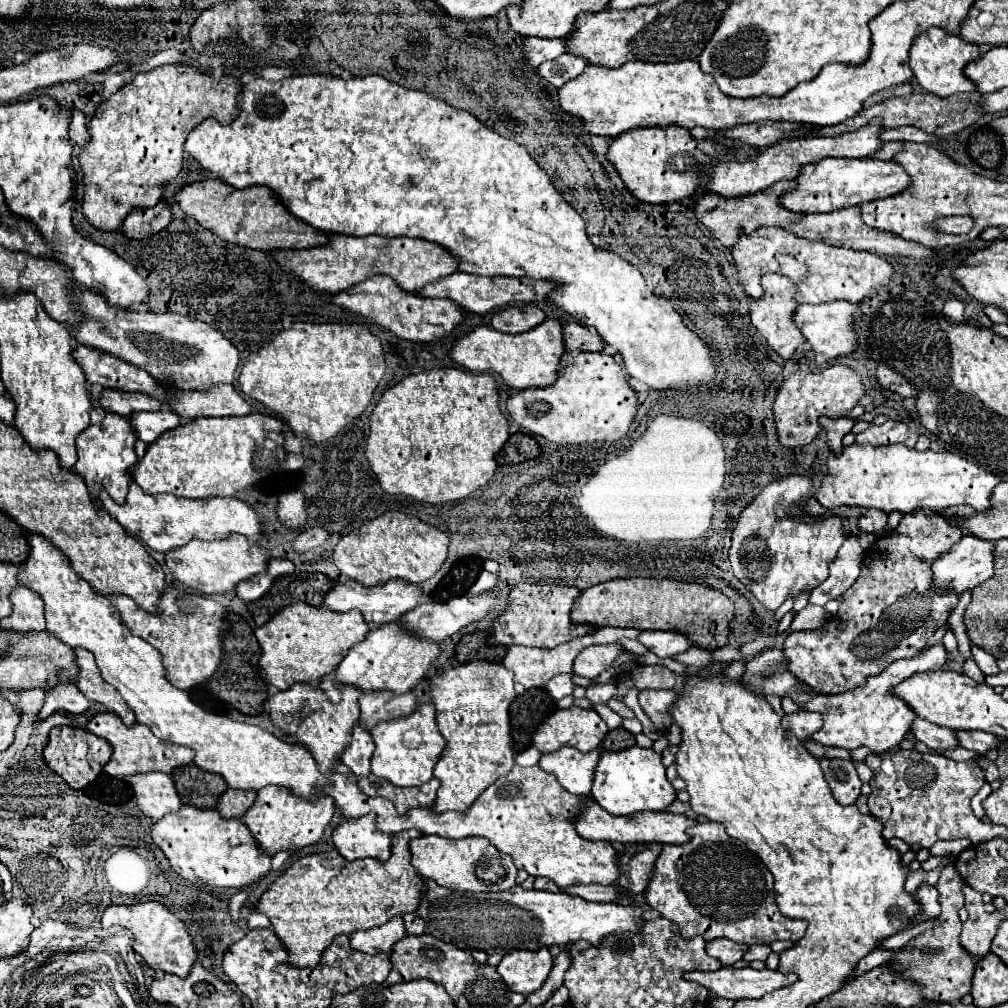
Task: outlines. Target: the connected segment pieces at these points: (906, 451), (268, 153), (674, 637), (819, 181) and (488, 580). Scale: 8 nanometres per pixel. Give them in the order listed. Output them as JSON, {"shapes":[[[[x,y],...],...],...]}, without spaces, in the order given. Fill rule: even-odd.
{"shapes":[[[[849,445],[841,455],[829,455],[827,459],[827,477],[821,489],[809,499],[805,511],[811,515],[821,515],[827,509],[839,505],[857,505],[883,509],[885,513],[901,511],[909,513],[915,509],[947,509],[955,505],[971,505],[977,511],[991,507],[991,493],[995,485],[1001,483],[1001,477],[981,469],[979,465],[963,459],[957,453],[949,451],[917,451],[905,445]]],[[[297,75],[297,77],[285,77],[283,81],[265,81],[263,77],[255,77],[251,83],[245,85],[243,95],[241,95],[241,113],[239,117],[229,123],[221,125],[219,121],[213,121],[213,117],[201,121],[187,137],[185,149],[201,163],[203,169],[217,173],[225,183],[245,189],[251,185],[265,185],[273,189],[283,205],[299,219],[305,223],[313,225],[315,229],[321,229],[325,233],[341,233],[341,235],[355,235],[355,237],[365,237],[365,235],[383,235],[383,237],[419,237],[427,241],[435,241],[443,247],[447,247],[453,255],[461,259],[459,271],[465,273],[475,273],[483,277],[495,277],[495,275],[509,275],[509,277],[529,277],[529,279],[549,279],[559,283],[559,289],[551,293],[551,301],[559,305],[563,311],[573,315],[579,323],[587,327],[595,327],[597,333],[603,337],[607,345],[611,345],[625,363],[625,369],[631,377],[639,379],[641,383],[649,385],[655,391],[685,391],[685,389],[695,389],[701,385],[709,383],[685,383],[685,367],[683,359],[685,357],[699,357],[699,363],[709,363],[713,357],[711,347],[697,335],[693,333],[681,319],[681,313],[671,307],[671,303],[665,297],[655,295],[653,291],[647,289],[643,275],[635,265],[631,265],[627,259],[621,255],[599,249],[595,247],[587,233],[585,233],[585,223],[581,215],[563,199],[563,195],[553,187],[549,175],[535,163],[535,159],[529,155],[529,151],[499,133],[491,131],[485,127],[483,121],[479,121],[475,115],[463,109],[455,109],[449,103],[443,103],[429,93],[407,89],[401,85],[395,85],[381,75],[369,75],[369,77],[353,77],[353,79],[341,79],[341,77],[331,77],[331,75]]],[[[643,631],[639,635],[639,641],[661,659],[685,653],[693,647],[693,641],[685,633],[675,631]]],[[[823,159],[815,165],[805,165],[801,175],[797,177],[799,185],[793,191],[787,191],[781,197],[781,205],[789,211],[801,213],[827,213],[835,209],[845,209],[853,205],[861,205],[867,201],[883,199],[905,191],[911,185],[911,177],[907,177],[903,165],[897,161],[881,161],[881,159]]],[[[482,570],[476,582],[468,591],[466,596],[475,597],[475,595],[479,595],[480,592],[495,587],[496,583],[497,583],[497,574],[492,574],[487,572],[486,570]]]]}

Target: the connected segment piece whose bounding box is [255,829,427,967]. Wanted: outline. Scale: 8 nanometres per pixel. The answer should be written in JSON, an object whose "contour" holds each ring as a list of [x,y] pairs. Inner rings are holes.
{"contour":[[[411,829],[409,833],[407,831],[401,831],[401,833],[395,833],[395,835],[391,835],[391,857],[387,859],[387,861],[379,861],[379,859],[357,859],[357,861],[345,861],[335,849],[333,851],[329,851],[329,853],[315,853],[315,855],[305,855],[305,857],[301,857],[301,859],[297,859],[279,879],[275,879],[271,885],[269,885],[269,889],[265,891],[265,895],[261,895],[261,899],[259,899],[259,903],[257,903],[257,911],[261,911],[261,913],[265,913],[269,919],[271,919],[271,929],[275,931],[275,935],[283,941],[283,945],[287,947],[287,951],[289,951],[289,961],[295,965],[295,967],[313,967],[313,965],[317,965],[319,963],[319,957],[321,957],[321,953],[331,945],[331,941],[337,937],[337,935],[351,935],[351,933],[355,933],[355,931],[359,931],[359,929],[371,929],[371,927],[379,927],[379,925],[383,925],[383,923],[387,923],[389,919],[393,919],[395,915],[403,915],[403,913],[413,913],[417,907],[419,907],[419,903],[421,903],[421,899],[423,899],[423,895],[425,895],[425,883],[423,883],[423,879],[419,877],[419,873],[411,867],[411,863],[409,863],[409,857],[411,857],[411,851],[409,851],[409,841],[411,839],[415,839],[415,837],[421,837],[421,833],[419,831],[415,831],[415,829]]]}

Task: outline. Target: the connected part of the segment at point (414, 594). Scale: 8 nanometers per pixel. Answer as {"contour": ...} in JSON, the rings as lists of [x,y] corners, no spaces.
{"contour":[[[391,579],[385,585],[377,585],[377,587],[365,587],[363,583],[353,581],[347,585],[335,585],[335,589],[331,589],[325,597],[325,607],[333,609],[333,611],[359,609],[363,613],[365,621],[375,629],[375,627],[401,619],[405,613],[409,613],[411,609],[415,609],[419,605],[421,597],[423,597],[423,591],[419,585],[411,585],[411,583],[399,581],[399,579]]]}

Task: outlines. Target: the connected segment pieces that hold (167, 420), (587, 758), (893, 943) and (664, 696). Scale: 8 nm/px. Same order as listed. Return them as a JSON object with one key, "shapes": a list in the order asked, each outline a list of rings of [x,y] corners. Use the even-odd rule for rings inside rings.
{"shapes":[[[[163,407],[155,413],[131,413],[131,423],[139,435],[141,441],[151,445],[155,439],[159,439],[165,431],[175,429],[181,425],[181,417],[177,413],[171,413],[169,407]]],[[[563,747],[553,753],[545,753],[539,767],[547,773],[555,773],[557,781],[571,793],[583,795],[591,791],[591,781],[595,777],[595,765],[599,763],[601,749],[581,753],[571,747]]],[[[935,919],[928,920],[924,923],[920,923],[916,925],[915,927],[912,927],[911,929],[904,930],[902,932],[899,932],[879,943],[877,945],[878,949],[900,949],[904,945],[907,944],[911,939],[916,937],[917,935],[923,933],[927,929],[930,929],[933,927],[935,923]]],[[[643,689],[639,693],[639,705],[647,713],[647,717],[653,721],[653,725],[665,733],[669,725],[673,723],[673,717],[669,715],[669,707],[675,703],[679,693],[675,689]]]]}

